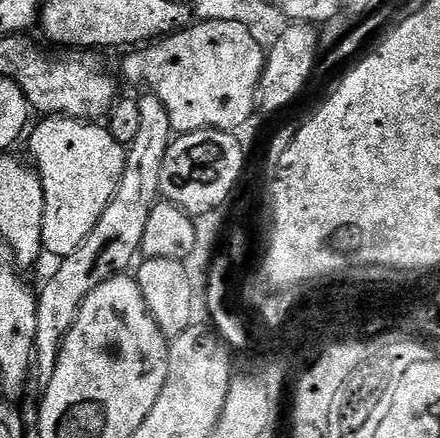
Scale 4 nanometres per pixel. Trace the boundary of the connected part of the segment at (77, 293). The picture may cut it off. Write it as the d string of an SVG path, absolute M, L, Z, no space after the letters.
M142 94L143 96L137 98L139 133L125 151L123 176L119 180L119 188L111 204L107 204L103 216L99 216L99 224L95 224L87 240L83 240L75 252L56 263L57 271L46 280L45 287L37 294L39 316L33 348L35 374L36 377L41 377L41 380L48 380L55 372L61 345L67 332L71 332L71 324L75 324L83 300L87 300L87 296L95 288L99 288L99 284L124 275L128 271L125 269L138 261L143 232L147 229L147 216L151 216L161 198L159 175L163 173L163 156L167 156L167 148L175 137L175 131L171 116L167 116L167 108L163 108L163 100L159 100L157 94Z

